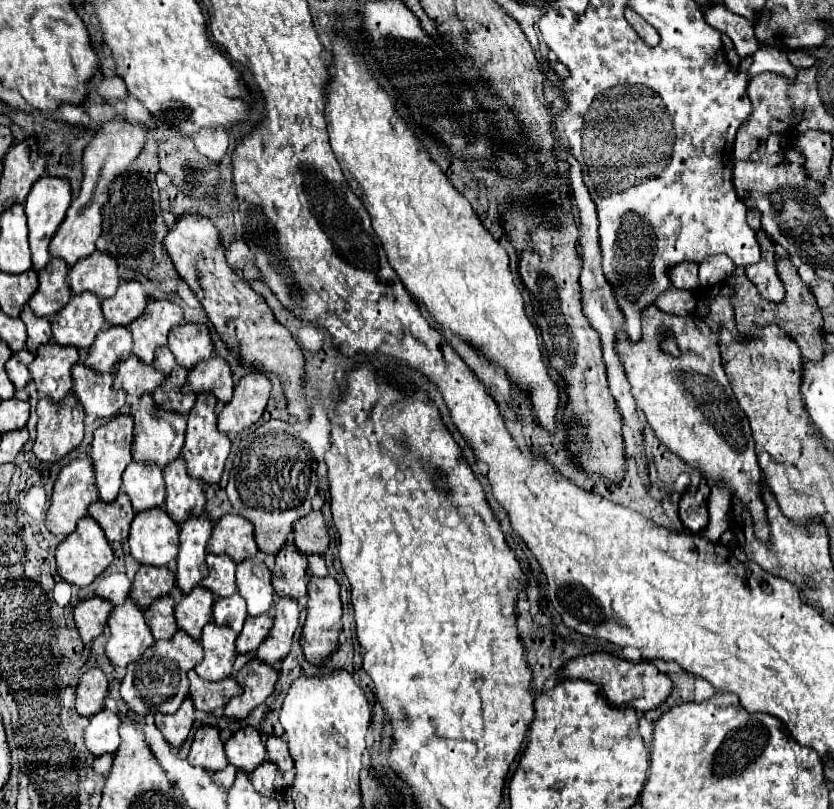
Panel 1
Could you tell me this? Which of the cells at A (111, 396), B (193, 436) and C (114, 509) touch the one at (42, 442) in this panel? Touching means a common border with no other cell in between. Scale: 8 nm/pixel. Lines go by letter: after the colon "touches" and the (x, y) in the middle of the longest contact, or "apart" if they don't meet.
A: touches (79, 402)
B: apart
C: apart

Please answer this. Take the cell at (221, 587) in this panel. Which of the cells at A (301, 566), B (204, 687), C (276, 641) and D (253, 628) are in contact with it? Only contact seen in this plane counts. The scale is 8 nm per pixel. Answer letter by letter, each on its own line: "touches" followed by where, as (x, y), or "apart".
A: apart
B: apart
C: apart
D: apart

